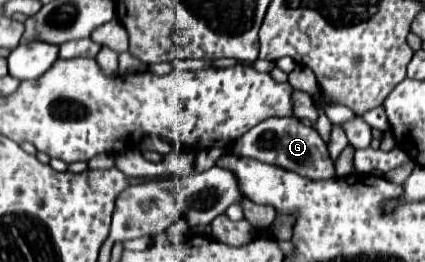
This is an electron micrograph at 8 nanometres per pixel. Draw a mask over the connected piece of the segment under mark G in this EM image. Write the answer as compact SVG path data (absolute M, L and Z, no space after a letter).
M279 117L279 119L265 119L247 135L237 139L237 145L233 145L233 153L243 157L253 157L263 163L271 163L289 171L295 171L309 179L329 179L331 177L331 157L327 143L321 139L317 129L303 125L297 117Z

